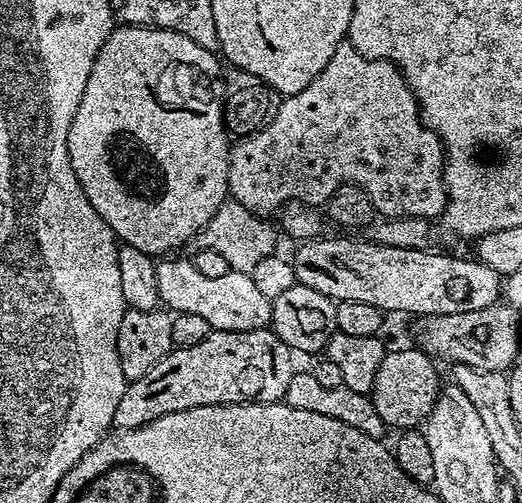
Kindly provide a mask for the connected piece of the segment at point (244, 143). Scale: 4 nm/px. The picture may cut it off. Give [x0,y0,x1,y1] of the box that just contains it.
[227,41,447,221]

